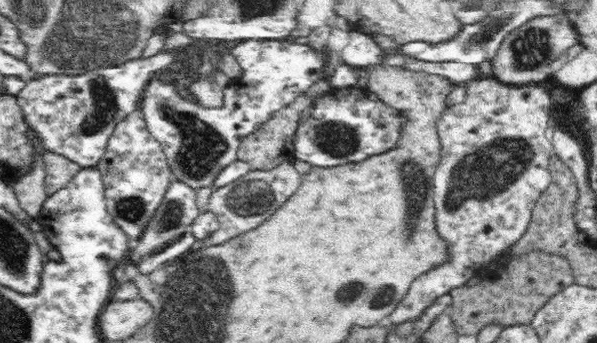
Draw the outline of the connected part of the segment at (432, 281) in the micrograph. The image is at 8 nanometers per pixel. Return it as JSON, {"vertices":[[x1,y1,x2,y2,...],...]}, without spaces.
{"vertices":[[490,77,465,82,461,88,465,90,465,101,446,107,437,121,437,132,439,133,442,145,442,153,441,161,438,163,436,171,433,174,435,225,440,237,447,242,450,255,446,257,442,265,436,265,428,273,423,273,422,276,417,277,416,281,412,283,408,294,403,297,403,300,389,314,390,322,393,323,404,323,404,321,412,321,412,319,420,317,424,313,424,309,430,307,436,301,436,298,443,295,451,295,454,289,462,289,462,286,466,286,472,277,478,275,477,269,484,269,484,266,487,267,488,264,500,258,506,250,516,245,516,242,522,239,522,236,526,233,528,227,530,227,532,213,536,209,536,200,540,197,540,194,544,193,550,183,549,159,554,156,554,148,552,137,548,137,548,127,553,122,554,109,551,93,546,88,546,85,540,85,538,82,528,86,508,86,498,82,494,77]]}

